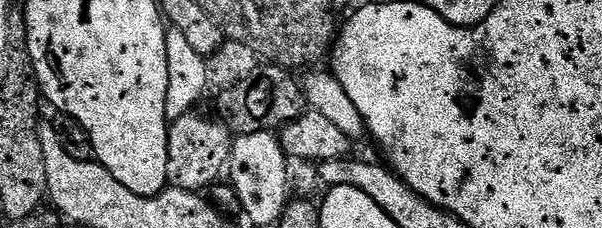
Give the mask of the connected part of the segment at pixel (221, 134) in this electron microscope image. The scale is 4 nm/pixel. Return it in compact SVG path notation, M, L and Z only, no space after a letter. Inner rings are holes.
M200 113L182 115L180 119L170 124L167 133L167 162L168 184L177 189L185 189L196 193L210 188L220 178L219 174L228 170L231 161L231 144L233 133L227 124L218 118L206 119Z

